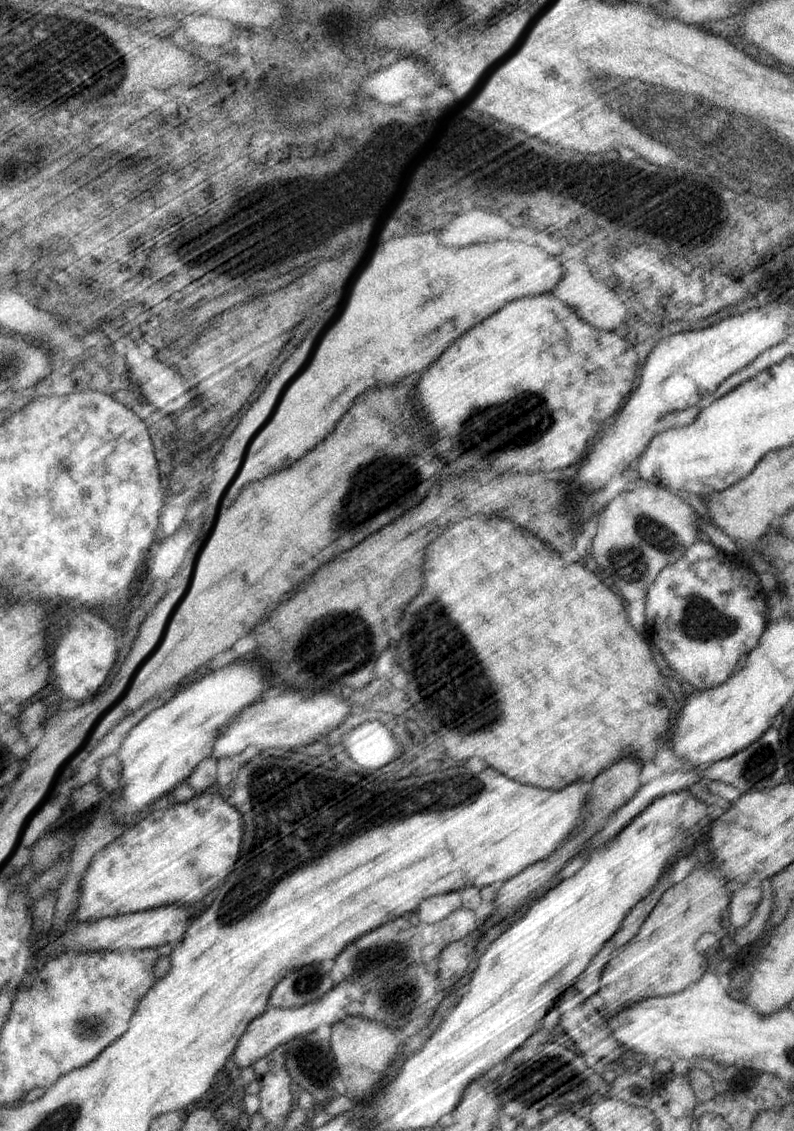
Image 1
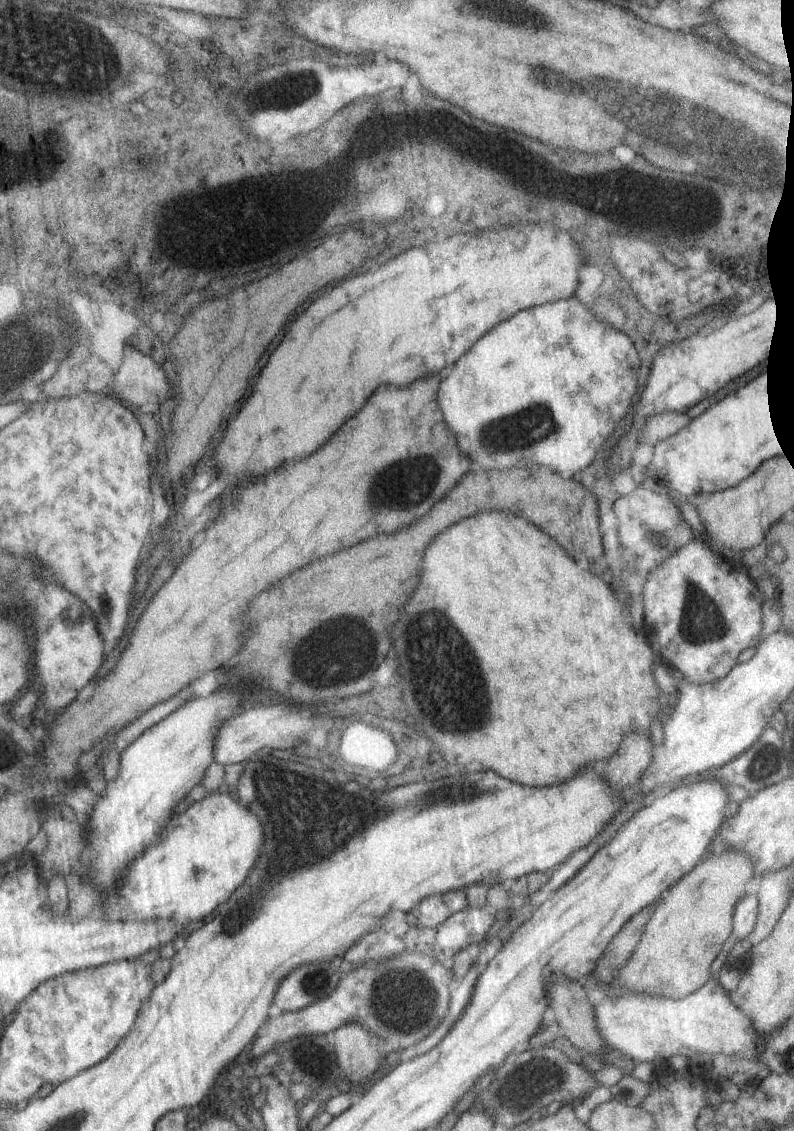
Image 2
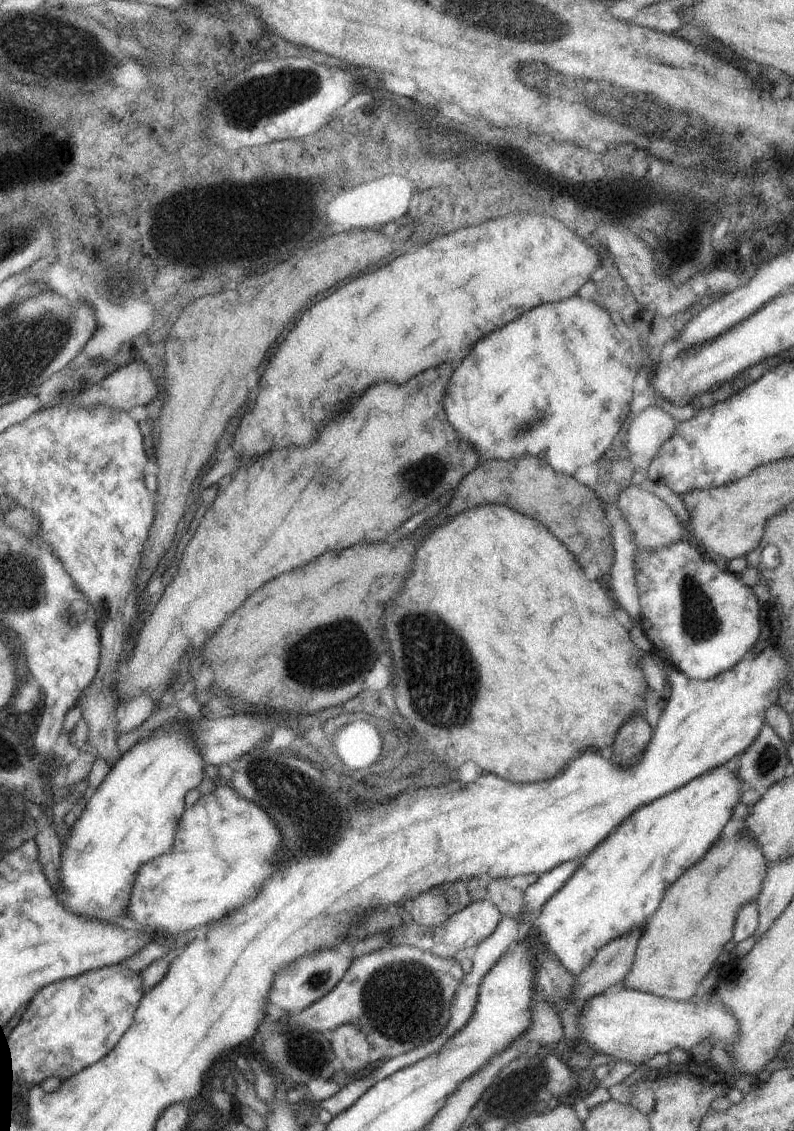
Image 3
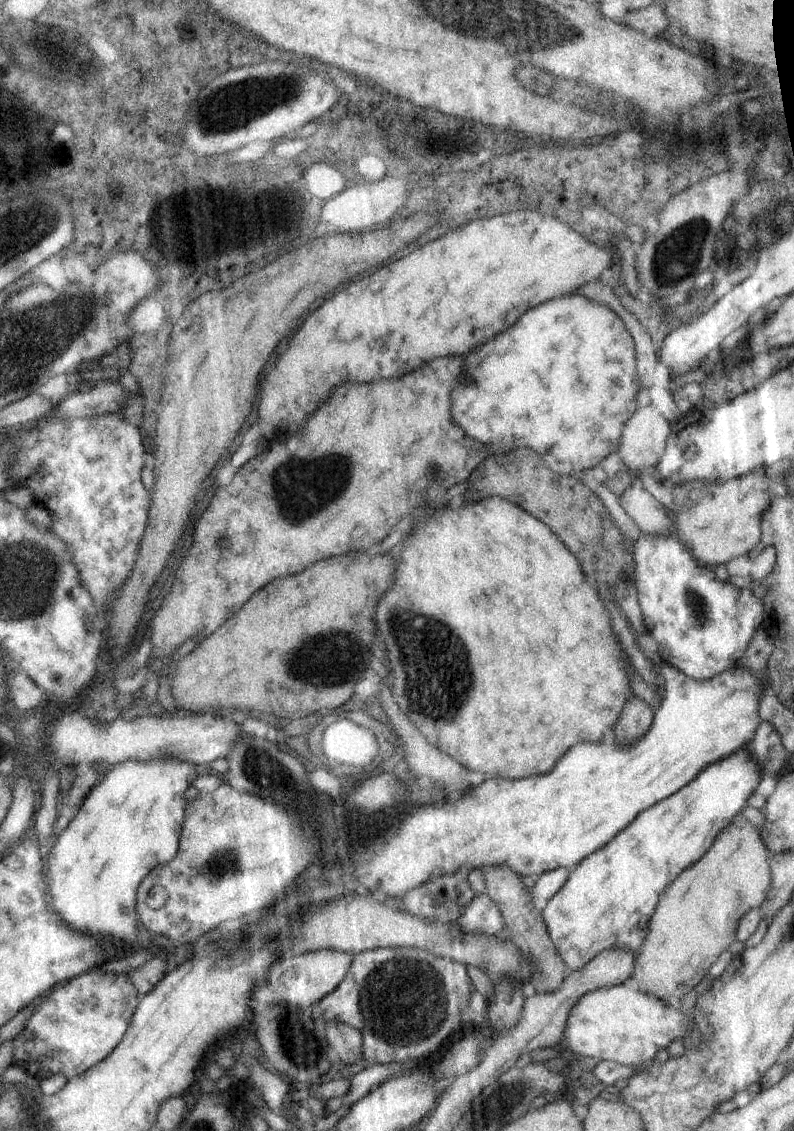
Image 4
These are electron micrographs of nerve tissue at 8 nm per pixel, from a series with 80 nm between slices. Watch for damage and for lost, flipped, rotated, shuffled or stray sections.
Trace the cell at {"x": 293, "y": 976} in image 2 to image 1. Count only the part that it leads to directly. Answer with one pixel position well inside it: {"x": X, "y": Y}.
{"x": 305, "y": 984}

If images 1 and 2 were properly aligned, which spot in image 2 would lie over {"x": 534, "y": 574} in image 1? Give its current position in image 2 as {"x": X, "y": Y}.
{"x": 539, "y": 577}

